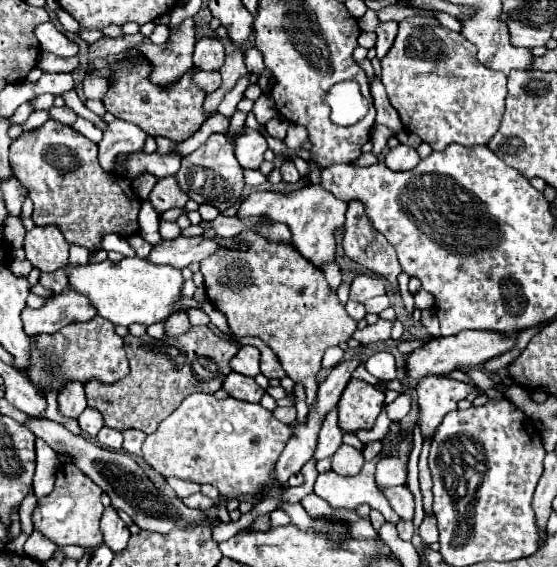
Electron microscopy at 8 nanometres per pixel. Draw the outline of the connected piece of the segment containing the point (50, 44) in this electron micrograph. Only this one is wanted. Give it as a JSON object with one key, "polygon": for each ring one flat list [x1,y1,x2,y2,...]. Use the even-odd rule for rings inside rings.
{"polygon":[[53,21,41,23,41,25,35,29,35,35,37,35,43,51,55,53,55,55,59,55,59,57,73,57,73,55,77,55,77,51,79,51,77,43,69,41,69,39,53,25]]}

